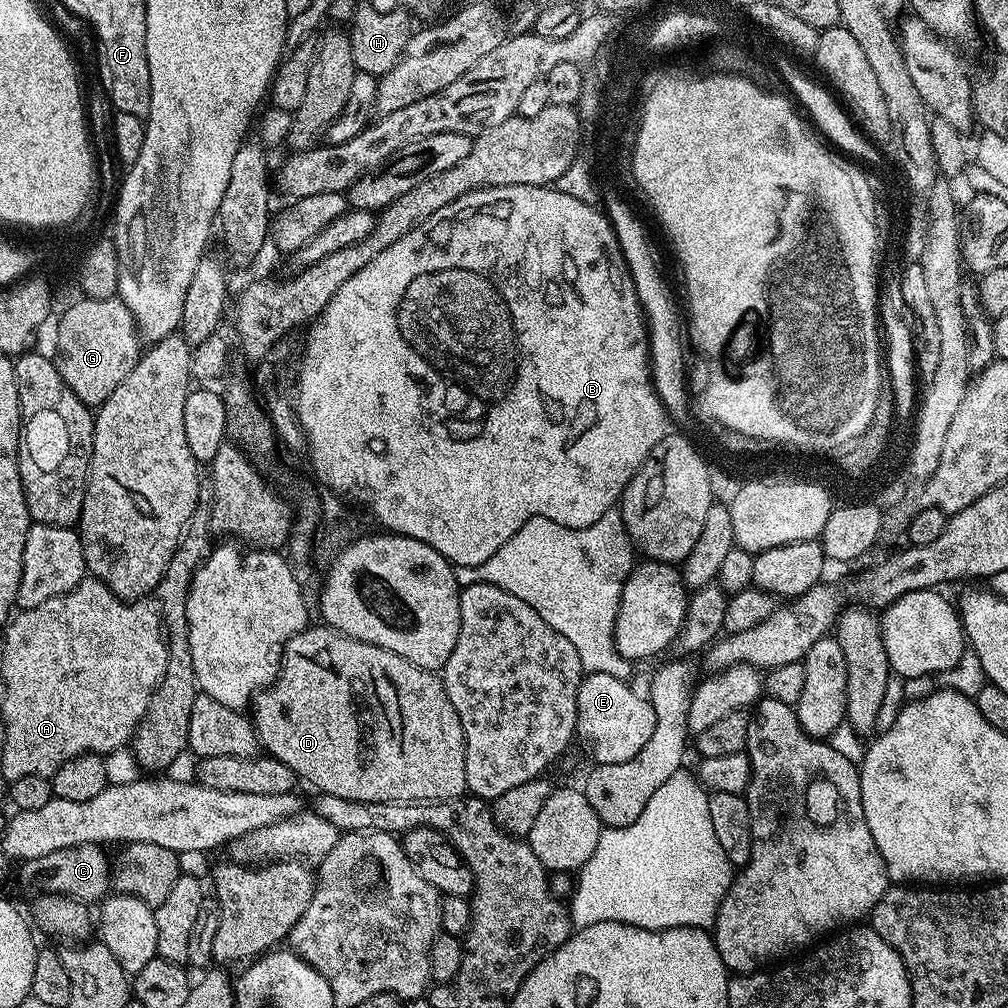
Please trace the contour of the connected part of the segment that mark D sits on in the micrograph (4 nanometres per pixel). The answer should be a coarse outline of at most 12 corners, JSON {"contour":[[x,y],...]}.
{"contour":[[309,626],[261,749],[354,802],[465,795],[444,681]]}

